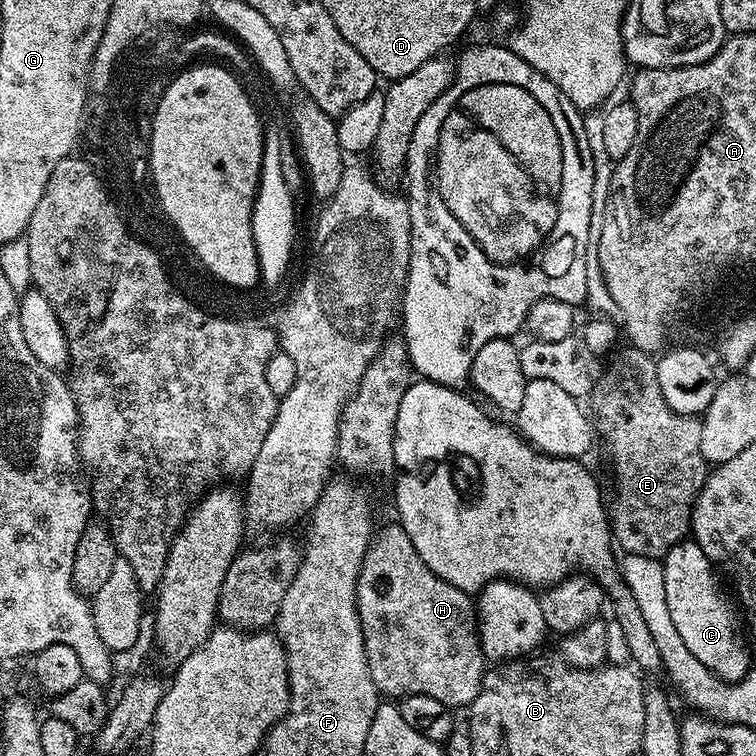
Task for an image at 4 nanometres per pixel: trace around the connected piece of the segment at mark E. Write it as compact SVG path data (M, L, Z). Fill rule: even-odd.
M625 346L616 357L608 364L608 369L604 373L595 377L590 393L592 400L591 411L594 413L594 424L598 429L598 436L604 439L604 448L608 451L608 456L612 459L612 476L616 479L616 501L610 504L610 527L615 543L619 551L630 555L644 555L648 557L663 558L674 545L680 543L689 535L692 526L692 507L696 505L698 494L702 486L708 480L710 465L702 458L702 426L700 416L683 416L670 406L666 406L666 398L662 398L662 386L658 386L658 370L656 369L657 357L650 352L644 352L641 348Z

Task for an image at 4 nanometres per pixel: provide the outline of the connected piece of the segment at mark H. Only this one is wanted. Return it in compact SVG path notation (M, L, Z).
M398 522L386 525L381 532L379 529L369 543L364 555L364 561L360 563L360 573L356 583L356 609L358 610L358 618L360 619L362 634L364 635L364 649L368 655L370 678L381 697L403 698L405 696L413 696L414 694L426 694L426 698L438 698L438 702L448 705L453 710L459 710L463 704L464 707L472 705L474 698L480 692L480 684L484 681L484 673L486 671L486 661L484 659L484 651L480 645L480 634L476 623L476 605L473 597L467 592L458 590L458 586L450 586L450 582L438 578L434 574L434 570L430 570L426 566L426 562L422 562L422 558L418 558L418 550L414 550L414 542L410 542L406 530Z

